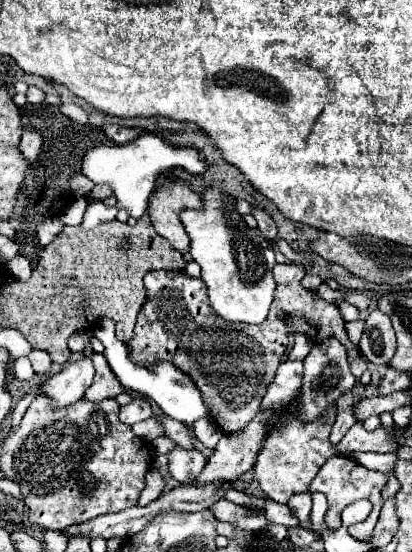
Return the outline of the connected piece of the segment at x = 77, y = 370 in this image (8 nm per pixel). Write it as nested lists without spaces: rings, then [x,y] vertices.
[[[79,358],[67,364],[59,374],[53,374],[45,382],[45,396],[51,396],[55,406],[63,406],[65,402],[77,402],[83,392],[91,386],[95,376],[95,368],[91,358]]]

